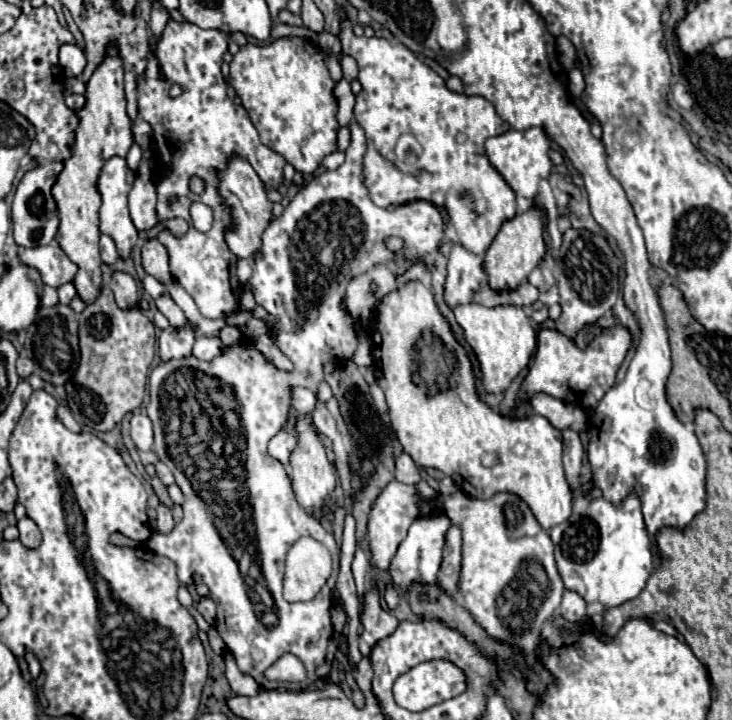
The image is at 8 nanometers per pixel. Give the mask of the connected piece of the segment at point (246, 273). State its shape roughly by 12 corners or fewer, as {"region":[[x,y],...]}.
{"region":[[252,258],[237,261],[239,281],[247,281],[254,269]]}

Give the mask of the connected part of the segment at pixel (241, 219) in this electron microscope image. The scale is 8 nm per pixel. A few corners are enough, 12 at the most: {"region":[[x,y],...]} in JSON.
{"region":[[233,153],[217,191],[237,257],[255,257],[271,201],[251,163]]}

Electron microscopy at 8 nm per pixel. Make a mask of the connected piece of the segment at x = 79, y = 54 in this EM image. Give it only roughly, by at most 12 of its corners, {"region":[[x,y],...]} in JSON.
{"region":[[63,45],[59,63],[67,77],[79,77],[87,65],[83,49]]}

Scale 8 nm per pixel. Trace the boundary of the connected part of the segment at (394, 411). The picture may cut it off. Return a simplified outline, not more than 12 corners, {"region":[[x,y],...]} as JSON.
{"region":[[431,287],[383,297],[391,429],[479,499],[569,519],[561,431],[479,399]]}

